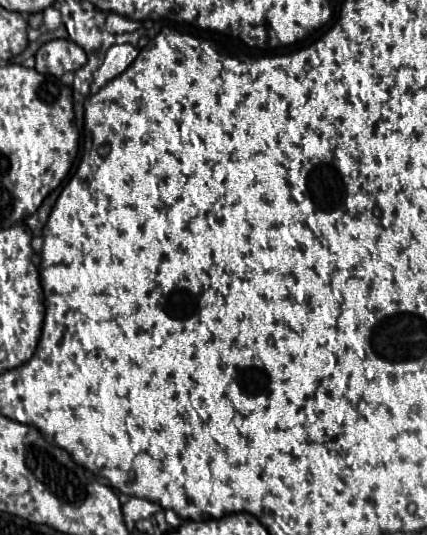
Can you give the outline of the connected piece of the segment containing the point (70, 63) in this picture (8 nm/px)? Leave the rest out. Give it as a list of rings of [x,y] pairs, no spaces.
[[[53,39],[39,47],[35,69],[45,75],[61,77],[67,71],[77,71],[87,63],[85,51],[69,39]]]

